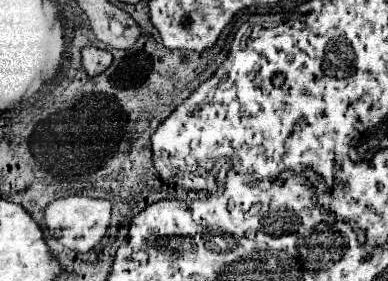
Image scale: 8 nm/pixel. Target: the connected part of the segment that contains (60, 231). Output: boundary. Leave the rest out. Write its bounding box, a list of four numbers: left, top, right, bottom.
[44,197,110,253]

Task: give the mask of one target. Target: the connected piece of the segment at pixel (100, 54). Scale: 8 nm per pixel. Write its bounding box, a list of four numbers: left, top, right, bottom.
[82,47,112,77]

